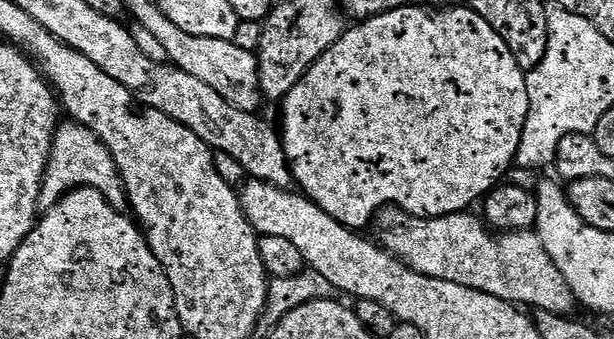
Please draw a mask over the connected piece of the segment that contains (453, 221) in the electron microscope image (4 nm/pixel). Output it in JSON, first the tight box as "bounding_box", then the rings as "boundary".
{"bounding_box":[380,212,576,316],"boundary":[[[454,212],[450,216],[432,216],[429,218],[415,218],[413,216],[403,215],[402,221],[398,221],[394,216],[383,215],[381,217],[382,224],[386,229],[382,232],[382,240],[380,239],[381,247],[385,248],[391,256],[407,264],[412,270],[416,270],[420,274],[424,274],[428,278],[440,278],[448,282],[456,282],[460,286],[468,286],[472,290],[480,290],[484,294],[492,294],[496,298],[500,298],[504,302],[515,306],[521,306],[523,309],[537,310],[538,312],[551,312],[552,314],[560,314],[561,316],[571,315],[576,308],[576,294],[568,286],[568,282],[564,278],[564,274],[560,274],[560,270],[556,270],[556,262],[552,262],[552,258],[548,258],[548,250],[544,250],[544,242],[540,242],[537,231],[529,230],[522,232],[504,232],[495,234],[479,217],[470,216],[474,214],[467,214],[466,212]]]}

